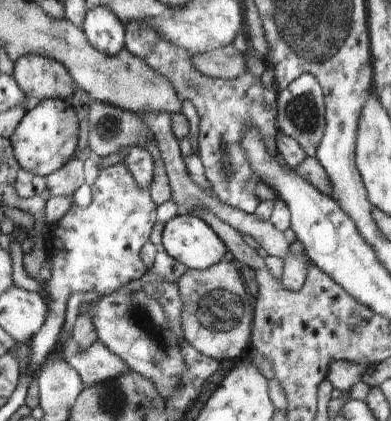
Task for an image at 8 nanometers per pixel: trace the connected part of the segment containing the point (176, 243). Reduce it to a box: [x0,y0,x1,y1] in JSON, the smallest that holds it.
[162,214,226,270]

